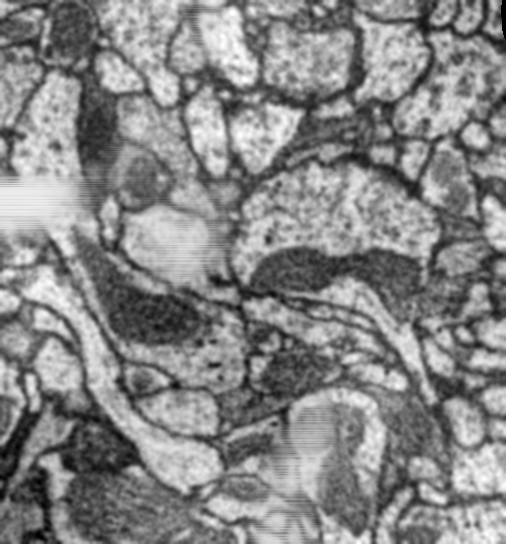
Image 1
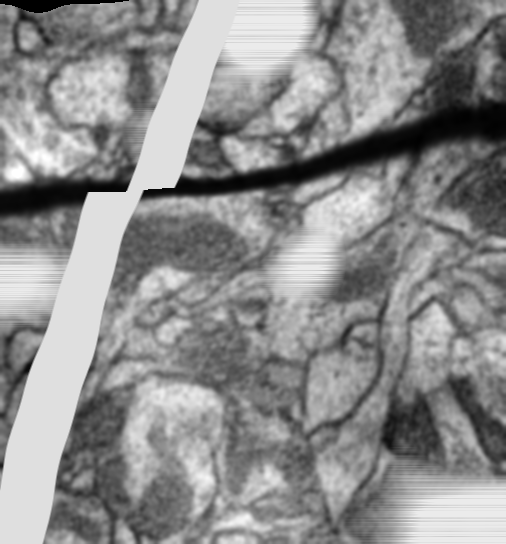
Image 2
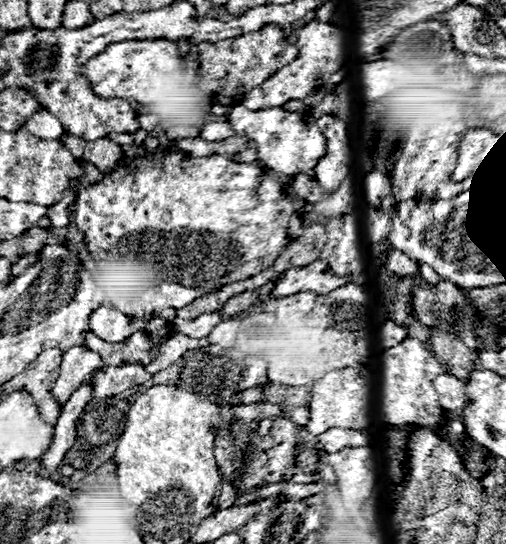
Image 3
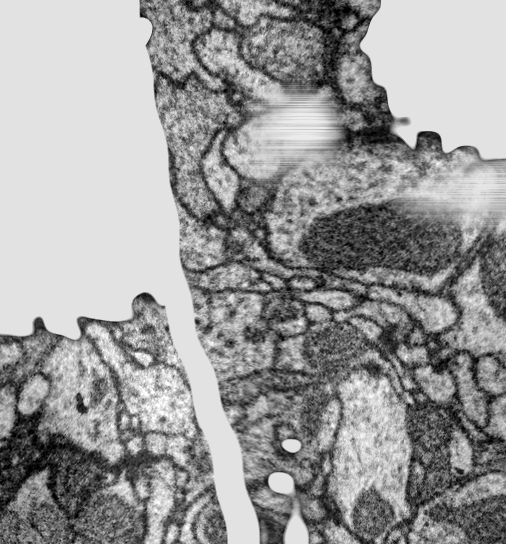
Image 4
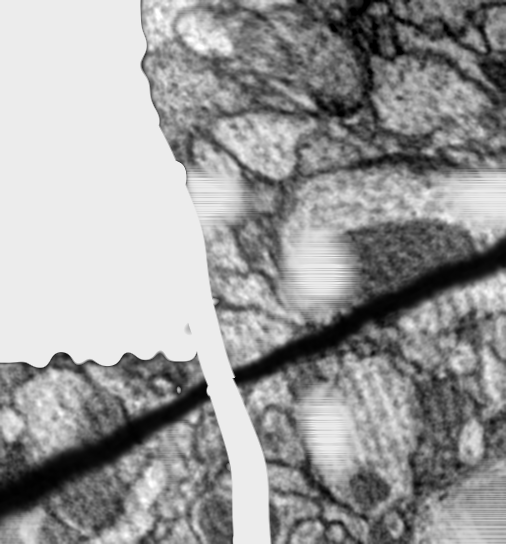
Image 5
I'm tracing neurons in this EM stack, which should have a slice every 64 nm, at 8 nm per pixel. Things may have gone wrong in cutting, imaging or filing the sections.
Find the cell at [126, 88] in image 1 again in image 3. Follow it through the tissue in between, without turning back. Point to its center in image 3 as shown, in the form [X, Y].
[371, 80]

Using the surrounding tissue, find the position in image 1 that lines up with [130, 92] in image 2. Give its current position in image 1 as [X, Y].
[362, 72]

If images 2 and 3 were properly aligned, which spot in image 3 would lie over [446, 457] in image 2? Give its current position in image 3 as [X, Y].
[415, 471]

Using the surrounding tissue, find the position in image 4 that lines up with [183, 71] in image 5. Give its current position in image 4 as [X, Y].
[199, 91]

